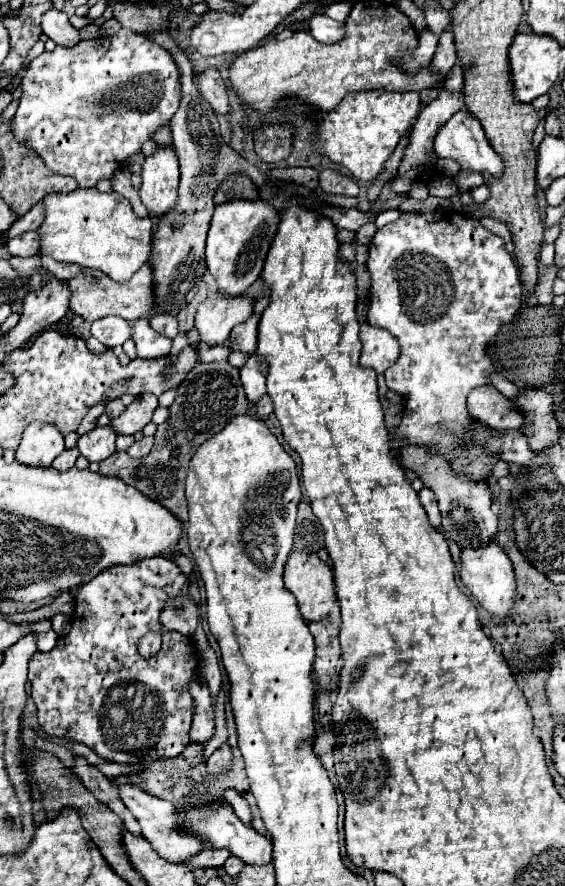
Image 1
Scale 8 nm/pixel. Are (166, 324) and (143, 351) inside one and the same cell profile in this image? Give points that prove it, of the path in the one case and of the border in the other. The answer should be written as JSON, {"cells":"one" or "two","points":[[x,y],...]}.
{"cells":"two","points":[[149,318],[150,327],[154,329],[154,331],[162,333],[162,335],[167,335],[170,339],[173,340]]}

